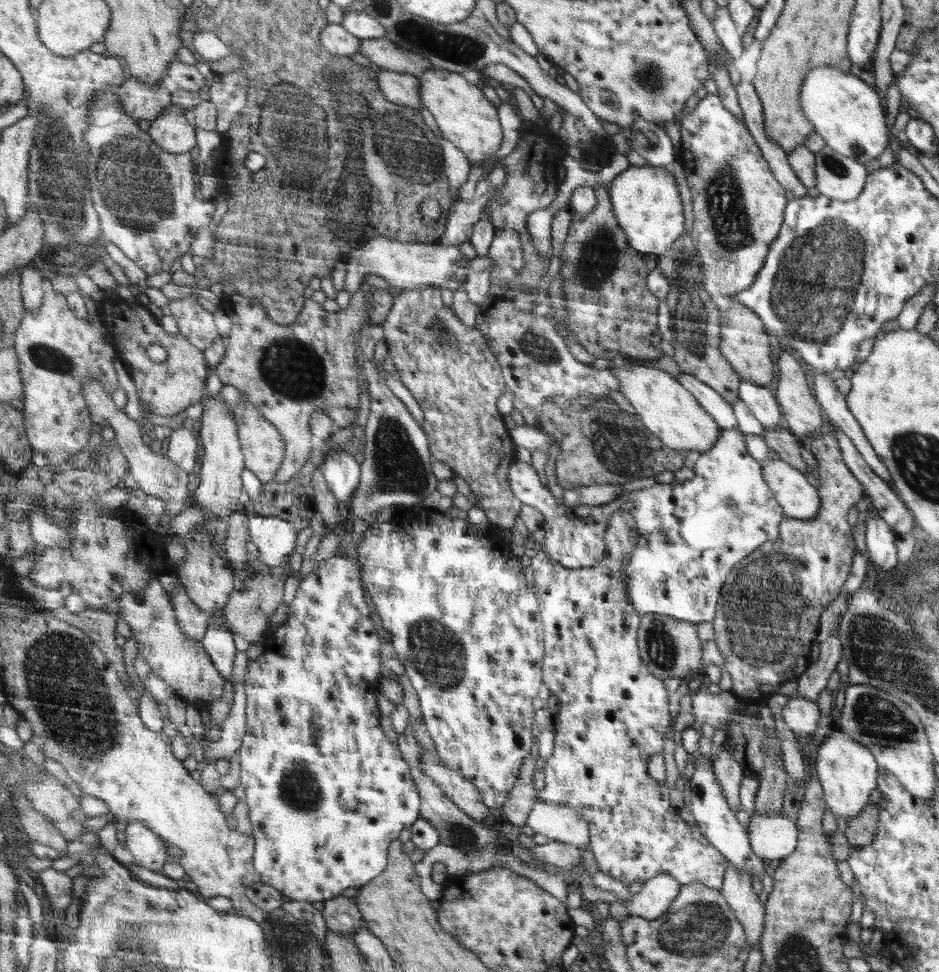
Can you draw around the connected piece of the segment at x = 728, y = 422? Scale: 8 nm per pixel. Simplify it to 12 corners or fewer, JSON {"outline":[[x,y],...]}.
{"outline":[[686,373],[674,376],[721,428],[737,428],[732,405]]}

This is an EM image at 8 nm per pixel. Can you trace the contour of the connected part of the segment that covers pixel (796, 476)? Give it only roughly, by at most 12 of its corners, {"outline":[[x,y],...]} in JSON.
{"outline":[[763,462],[764,481],[788,518],[812,520],[818,488],[791,463]]}

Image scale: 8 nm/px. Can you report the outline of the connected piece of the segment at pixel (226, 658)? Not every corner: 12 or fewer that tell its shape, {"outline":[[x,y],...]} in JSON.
{"outline":[[212,622],[203,643],[228,680],[238,656],[232,632]]}

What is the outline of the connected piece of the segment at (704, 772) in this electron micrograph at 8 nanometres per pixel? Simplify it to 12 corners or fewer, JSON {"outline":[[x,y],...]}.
{"outline":[[689,726],[682,746],[695,758],[689,807],[704,839],[738,872],[770,894],[773,878],[752,852],[747,830],[728,806],[702,734]]}

